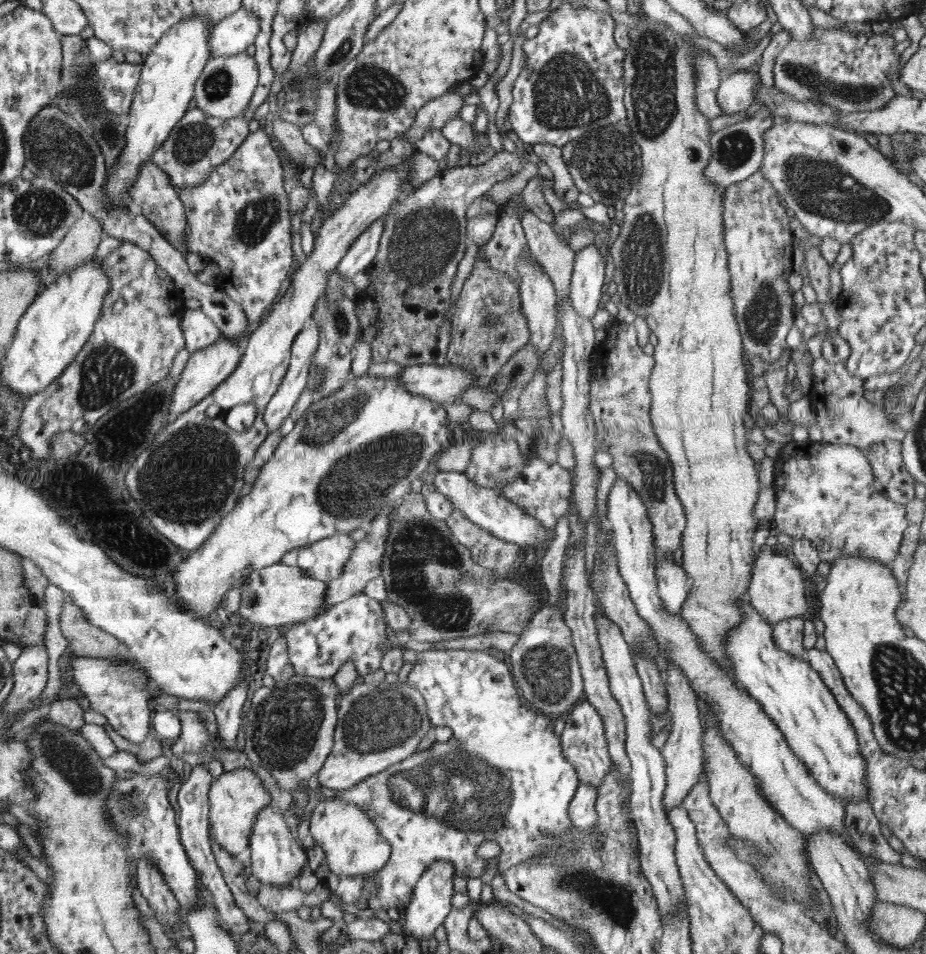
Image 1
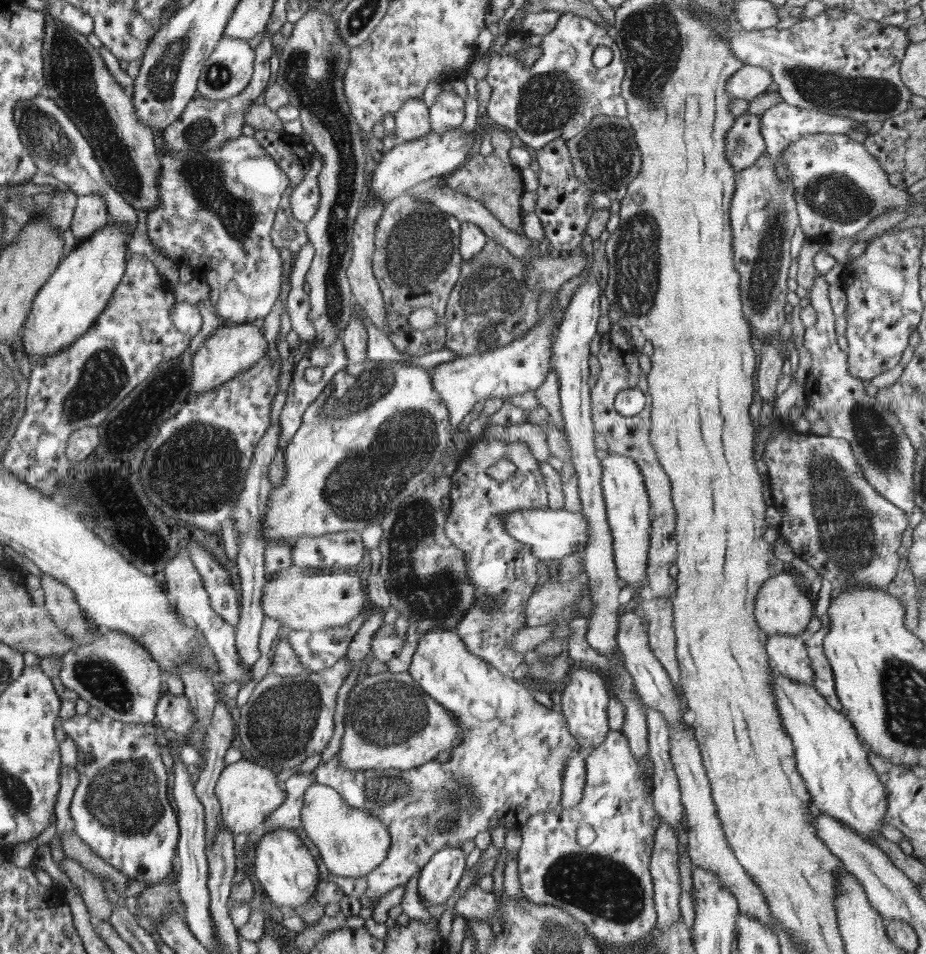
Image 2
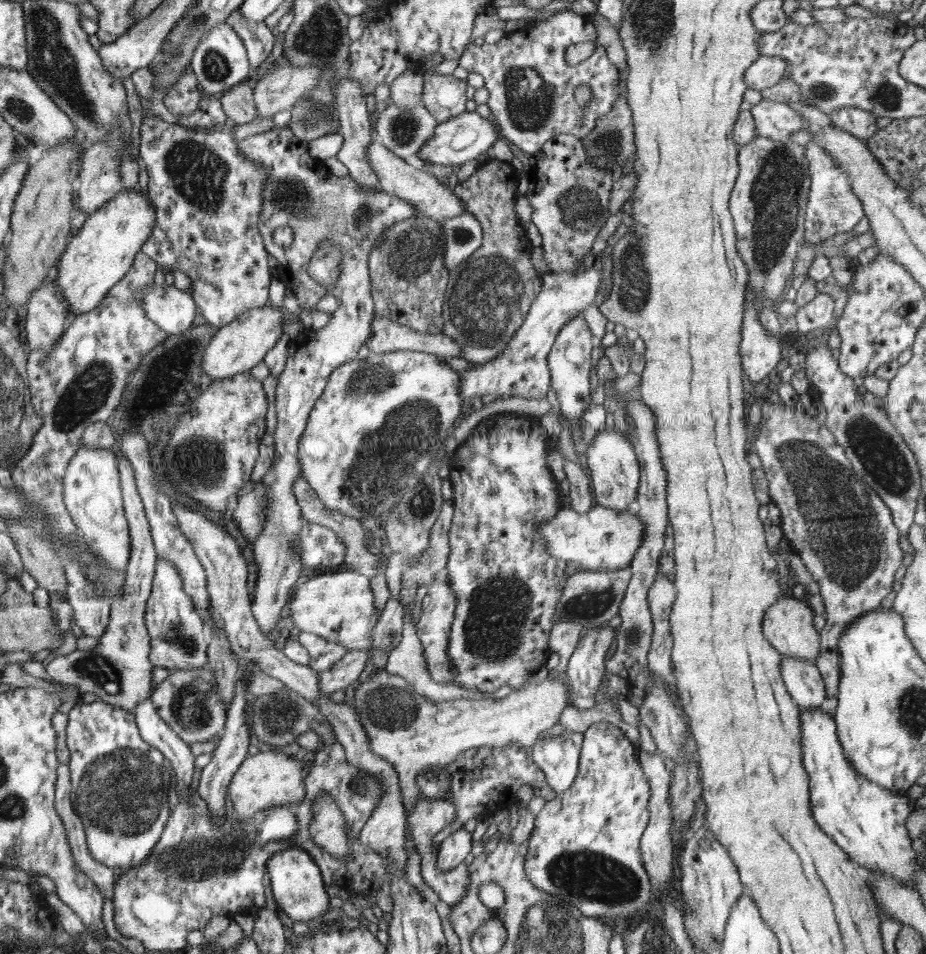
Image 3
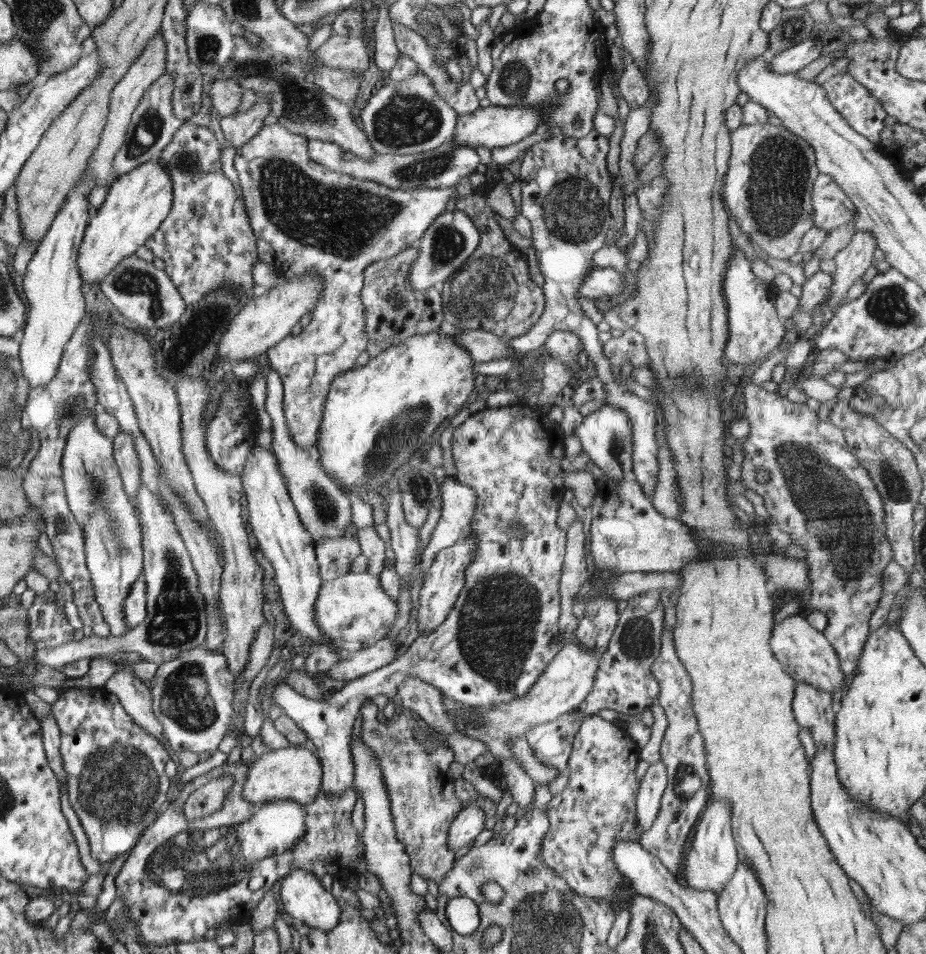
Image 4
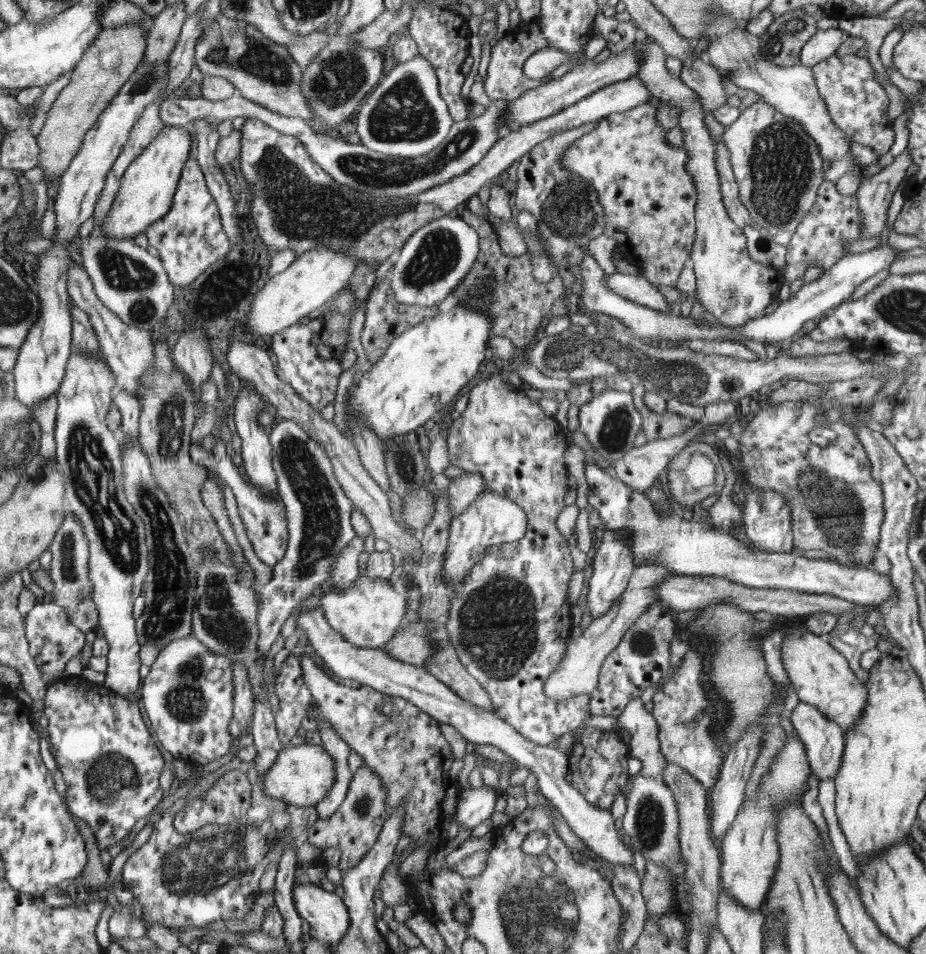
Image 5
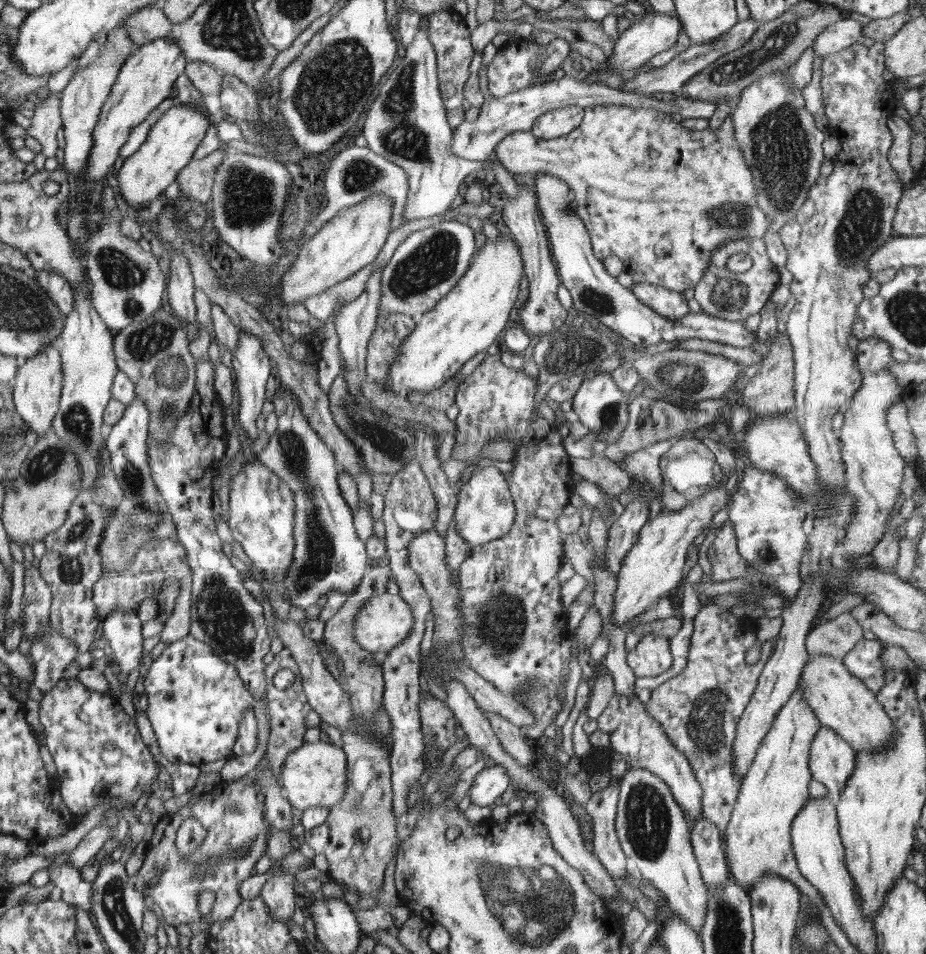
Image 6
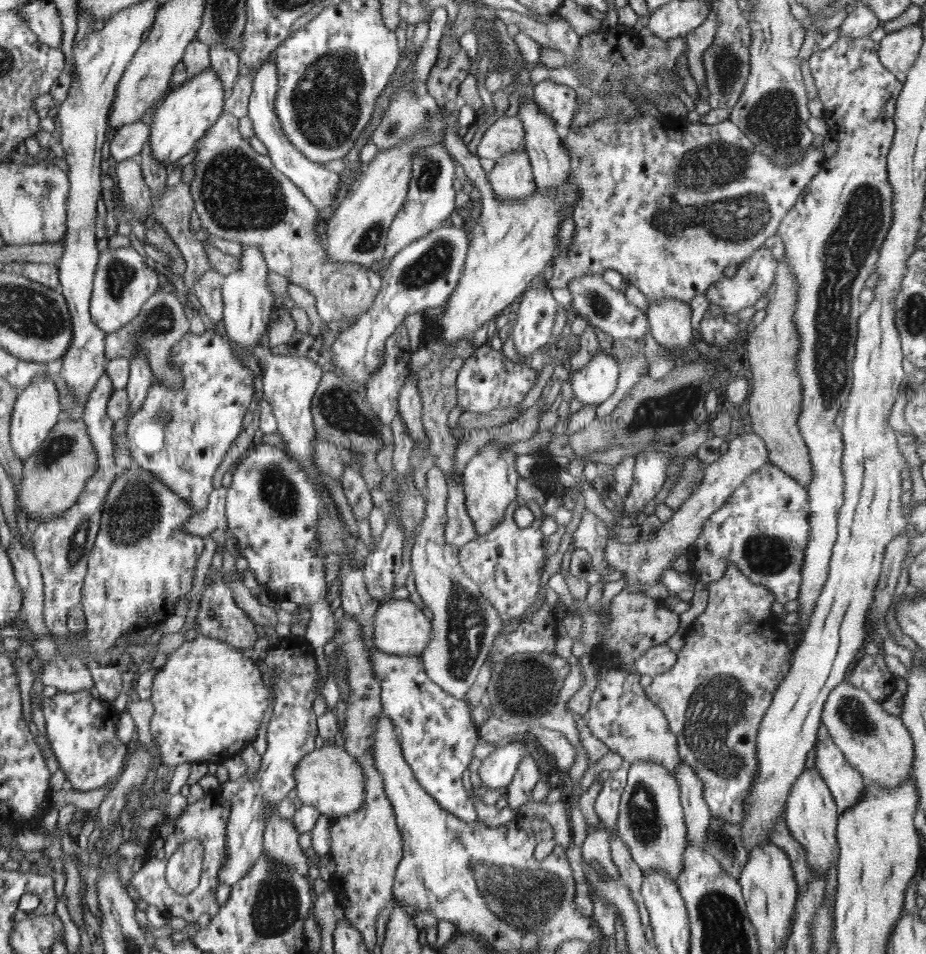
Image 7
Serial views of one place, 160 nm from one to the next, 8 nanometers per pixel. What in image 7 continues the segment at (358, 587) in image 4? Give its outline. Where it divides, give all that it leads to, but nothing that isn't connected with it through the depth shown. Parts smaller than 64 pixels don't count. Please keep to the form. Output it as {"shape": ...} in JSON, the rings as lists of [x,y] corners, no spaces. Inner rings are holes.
{"shape":[[[391,598],[386,603],[380,603],[374,620],[375,645],[380,651],[391,655],[412,656],[423,653],[433,634],[431,619],[410,599]]]}

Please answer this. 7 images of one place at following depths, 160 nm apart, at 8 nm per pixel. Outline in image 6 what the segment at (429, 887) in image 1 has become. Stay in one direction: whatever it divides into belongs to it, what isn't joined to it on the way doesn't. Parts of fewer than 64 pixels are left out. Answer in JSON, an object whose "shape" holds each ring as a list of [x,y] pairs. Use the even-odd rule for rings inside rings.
{"shape":[[[500,764],[480,770],[469,790],[470,804],[490,807],[497,803],[510,784],[508,778],[504,766]]]}

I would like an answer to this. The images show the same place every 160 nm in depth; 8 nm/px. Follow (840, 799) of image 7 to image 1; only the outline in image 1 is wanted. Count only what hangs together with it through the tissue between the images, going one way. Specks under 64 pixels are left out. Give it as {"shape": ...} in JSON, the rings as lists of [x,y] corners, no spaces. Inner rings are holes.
{"shape":[[[803,615],[787,618],[774,624],[772,636],[776,646],[792,656],[805,657],[806,650],[803,647],[804,623]]]}

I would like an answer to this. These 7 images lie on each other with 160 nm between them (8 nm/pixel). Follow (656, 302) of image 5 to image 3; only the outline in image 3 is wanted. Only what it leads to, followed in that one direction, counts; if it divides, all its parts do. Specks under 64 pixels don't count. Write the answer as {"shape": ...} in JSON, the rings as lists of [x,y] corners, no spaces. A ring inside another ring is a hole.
{"shape":[[[590,264],[581,268],[574,275],[558,275],[547,273],[542,276],[542,290],[524,320],[521,328],[512,339],[502,347],[501,353],[490,362],[477,363],[475,369],[470,369],[461,376],[458,383],[460,398],[466,406],[467,399],[478,396],[486,400],[493,397],[514,397],[536,399],[547,397],[551,389],[551,374],[547,363],[547,356],[554,344],[556,335],[571,319],[582,314],[593,304],[597,290],[602,281],[600,267]]]}

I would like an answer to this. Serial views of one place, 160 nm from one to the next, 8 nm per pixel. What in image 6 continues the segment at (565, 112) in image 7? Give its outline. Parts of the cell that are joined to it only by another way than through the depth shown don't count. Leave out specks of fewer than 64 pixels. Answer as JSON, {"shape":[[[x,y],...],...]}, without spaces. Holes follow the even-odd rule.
{"shape":[[[578,105],[555,108],[535,118],[530,131],[542,140],[558,138],[578,128],[584,113]]]}

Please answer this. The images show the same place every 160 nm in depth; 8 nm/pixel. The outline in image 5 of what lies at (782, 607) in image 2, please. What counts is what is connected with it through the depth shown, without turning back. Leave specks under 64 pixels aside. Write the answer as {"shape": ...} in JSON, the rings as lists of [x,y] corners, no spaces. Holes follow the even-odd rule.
{"shape":[[[783,624],[784,638],[781,644],[782,662],[790,682],[796,690],[798,698],[806,704],[815,706],[827,718],[838,724],[843,732],[852,729],[859,722],[867,705],[868,691],[863,683],[850,668],[848,661],[823,636],[808,632],[806,627],[787,626]]]}

